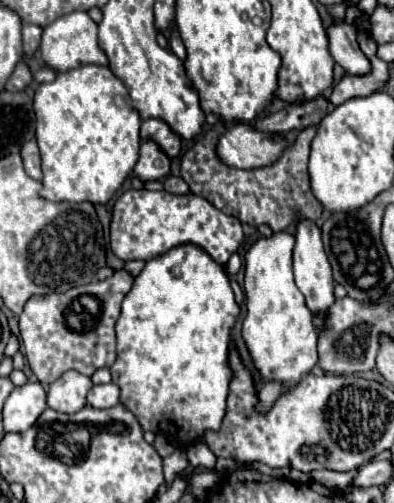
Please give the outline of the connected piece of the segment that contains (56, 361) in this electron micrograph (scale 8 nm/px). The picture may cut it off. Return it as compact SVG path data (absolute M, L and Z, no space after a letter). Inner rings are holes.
M124 269L114 271L112 277L104 281L94 281L84 287L70 289L68 293L52 293L30 297L20 315L20 337L26 349L28 365L40 383L50 385L64 371L80 371L82 375L92 375L100 367L110 367L116 361L116 333L114 323L120 317L120 303L134 283ZM90 295L98 311L90 313L86 307L78 305L80 297ZM66 357L66 363L64 363Z

